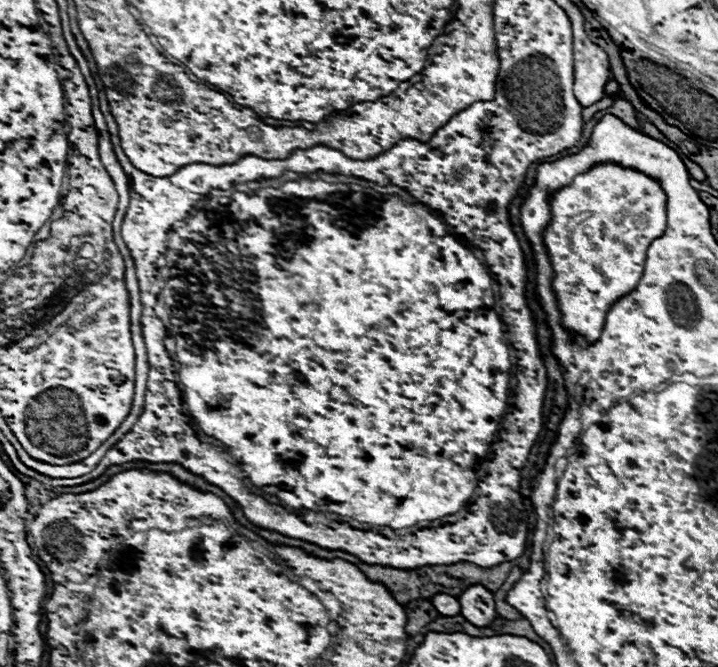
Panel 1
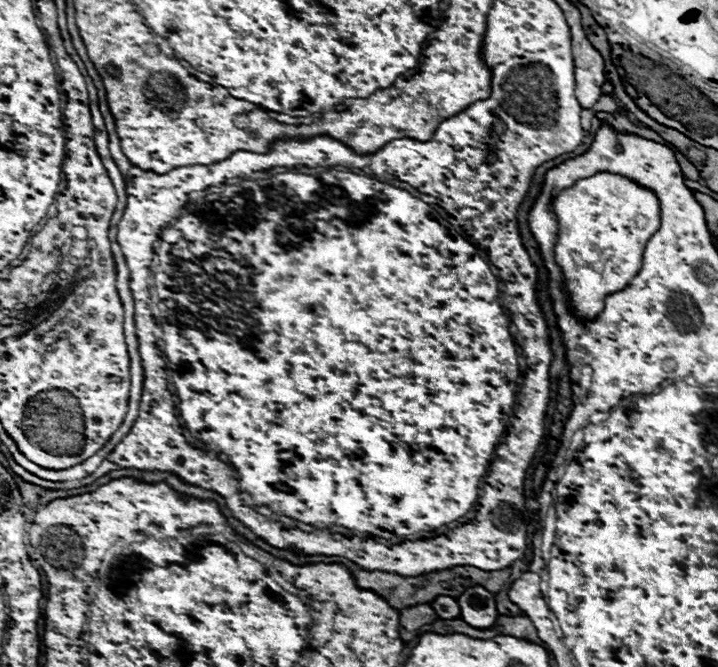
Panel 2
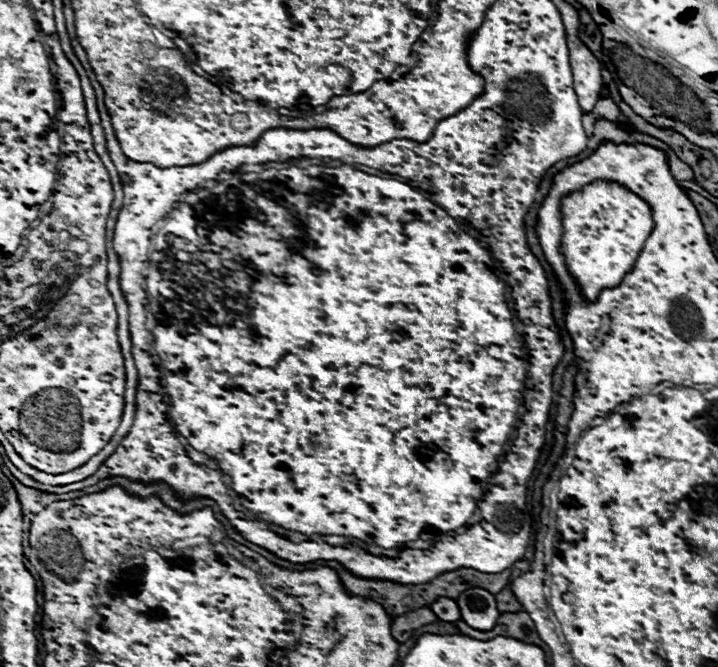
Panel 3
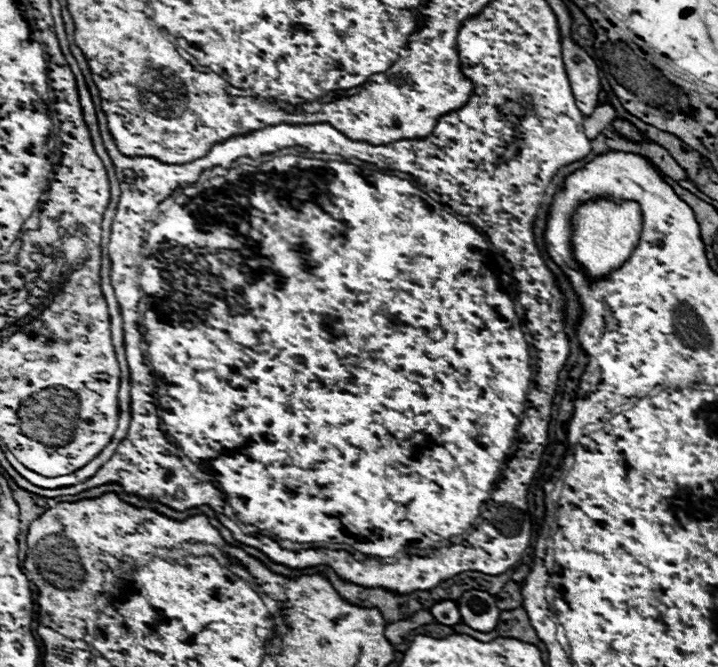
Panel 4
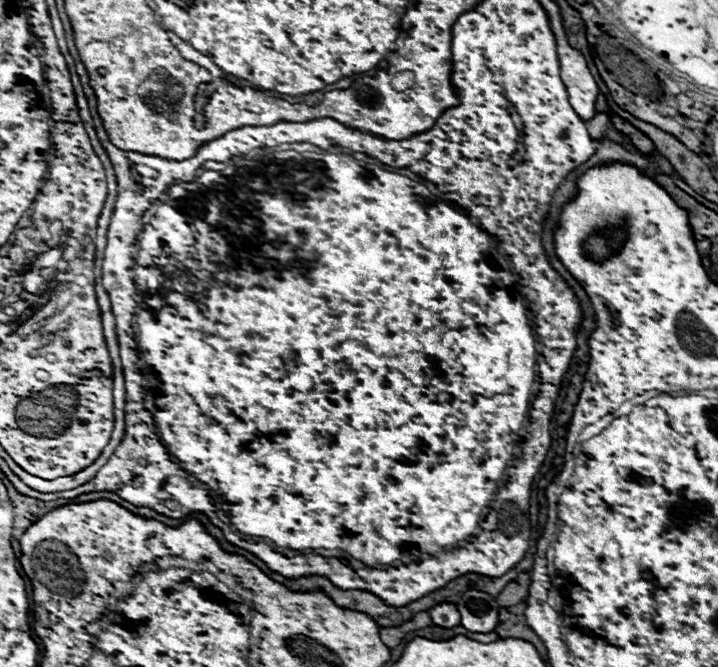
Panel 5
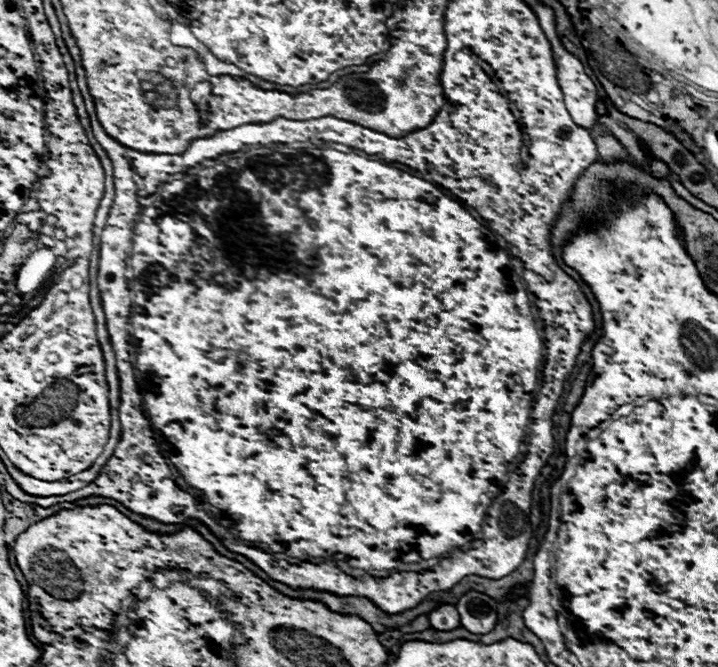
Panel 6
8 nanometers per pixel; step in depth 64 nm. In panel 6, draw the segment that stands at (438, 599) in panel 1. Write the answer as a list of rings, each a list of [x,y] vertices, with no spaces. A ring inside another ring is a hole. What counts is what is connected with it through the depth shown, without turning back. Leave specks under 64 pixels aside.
[[[452,604],[438,606],[436,610],[432,610],[428,614],[428,620],[430,620],[432,628],[442,630],[442,632],[448,632],[448,630],[454,630],[460,626],[460,614],[456,612],[456,606],[452,606]]]

